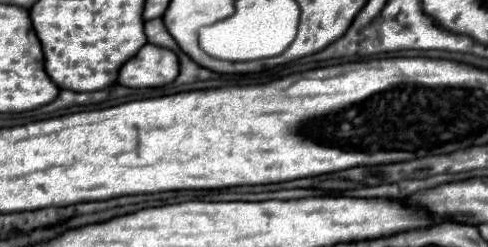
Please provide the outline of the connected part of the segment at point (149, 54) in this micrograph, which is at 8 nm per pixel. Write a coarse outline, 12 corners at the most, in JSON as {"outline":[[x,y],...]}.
{"outline":[[145,44],[117,84],[159,88],[179,74],[171,50]]}

